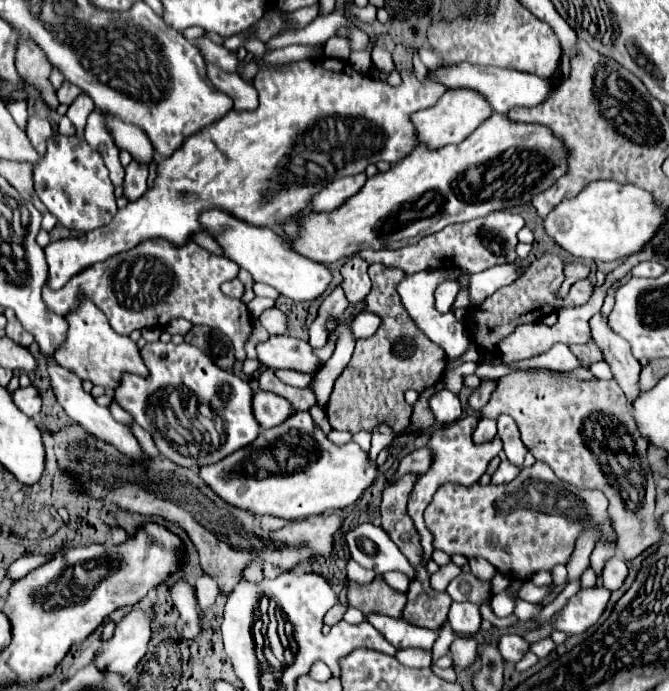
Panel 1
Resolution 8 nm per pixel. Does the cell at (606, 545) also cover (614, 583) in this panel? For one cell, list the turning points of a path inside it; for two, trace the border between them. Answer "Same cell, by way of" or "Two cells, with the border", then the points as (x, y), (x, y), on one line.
Two cells, with the border (602, 575), (605, 562), (610, 557), (613, 557), (617, 552)

